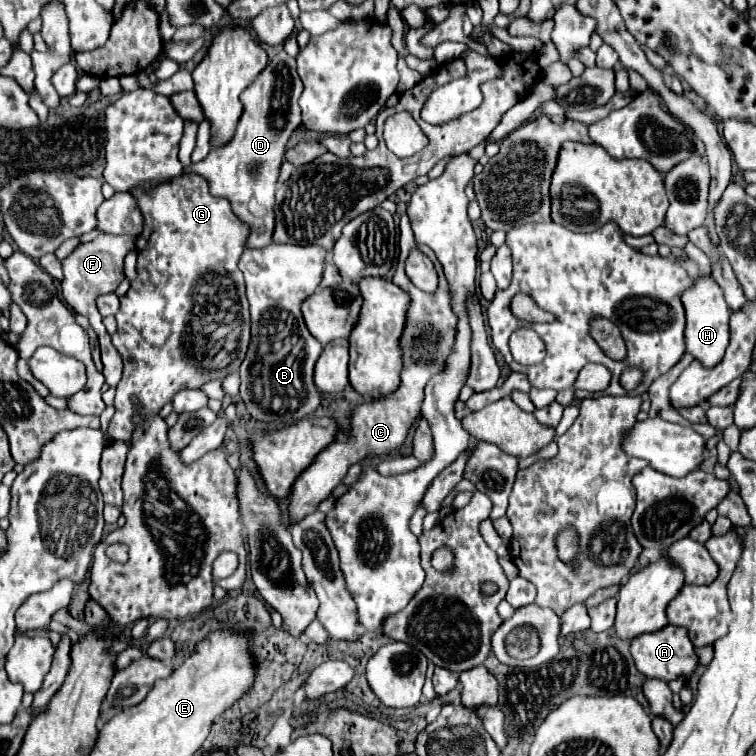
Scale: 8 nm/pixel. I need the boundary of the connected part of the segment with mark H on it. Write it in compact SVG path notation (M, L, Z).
M695 276L693 286L683 292L681 302L687 314L687 328L685 328L687 352L693 358L701 360L701 364L707 368L719 364L729 346L729 316L731 316L721 286L715 282L713 276Z

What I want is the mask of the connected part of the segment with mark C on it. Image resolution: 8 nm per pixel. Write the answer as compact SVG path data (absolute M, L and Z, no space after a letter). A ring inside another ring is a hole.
M401 216L399 230L401 230L401 234L399 234L401 256L399 256L399 266L395 270L393 282L397 286L401 286L405 292L411 292L411 308L407 314L407 328L405 328L403 340L401 340L401 350L403 350L401 386L397 388L397 392L385 396L383 400L377 400L371 404L361 404L359 408L355 408L353 422L351 422L353 424L351 438L349 440L335 440L331 446L327 446L315 458L315 464L311 464L303 472L303 476L297 478L297 482L293 484L293 490L291 490L291 504L289 504L289 516L293 518L293 522L301 520L307 514L313 514L317 504L321 500L325 500L335 486L341 484L341 480L347 474L351 464L357 464L357 462L361 462L373 454L393 454L401 448L403 440L409 434L413 420L421 414L419 410L421 410L421 402L423 402L425 384L429 382L429 378L433 374L437 374L443 368L445 358L449 356L449 352L453 348L455 332L457 332L457 318L451 310L451 296L449 296L447 280L443 276L443 268L441 268L435 252L431 252L431 248L415 242L407 216ZM413 248L421 250L425 256L431 258L431 262L435 262L435 270L439 274L439 286L433 294L419 290L417 286L413 286L409 282L409 278L405 278L405 260L409 256L409 250L413 250Z

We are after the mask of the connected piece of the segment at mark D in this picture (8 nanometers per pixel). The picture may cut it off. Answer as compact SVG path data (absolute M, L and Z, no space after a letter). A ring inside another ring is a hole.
M283 50L269 60L259 78L241 94L243 116L237 124L233 140L221 148L213 148L209 156L197 164L185 168L185 174L197 172L211 184L211 194L223 196L231 202L231 210L241 222L249 226L247 248L265 248L271 244L275 228L275 188L279 166L287 150L291 132L301 124L301 108L297 104L301 96L301 80L297 74L295 58Z

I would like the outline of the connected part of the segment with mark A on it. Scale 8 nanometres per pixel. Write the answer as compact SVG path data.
M667 624L667 628L663 628L659 632L649 632L647 636L637 636L635 640L631 640L631 656L633 656L639 672L643 672L649 678L659 678L665 682L675 680L685 674L691 676L699 664L699 658L689 640L687 628L679 628L673 624Z

